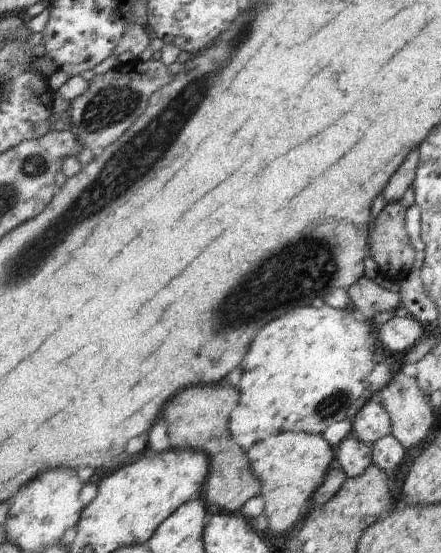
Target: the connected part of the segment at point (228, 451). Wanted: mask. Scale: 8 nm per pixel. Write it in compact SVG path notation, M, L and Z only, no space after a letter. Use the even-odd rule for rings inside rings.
M230 385L188 387L180 395L176 395L176 399L172 399L172 403L168 403L164 411L172 449L202 450L209 457L211 469L205 483L204 495L211 511L240 513L240 509L262 491L263 483L253 472L249 455L232 435L229 426L231 413L239 405L240 398L239 389Z

